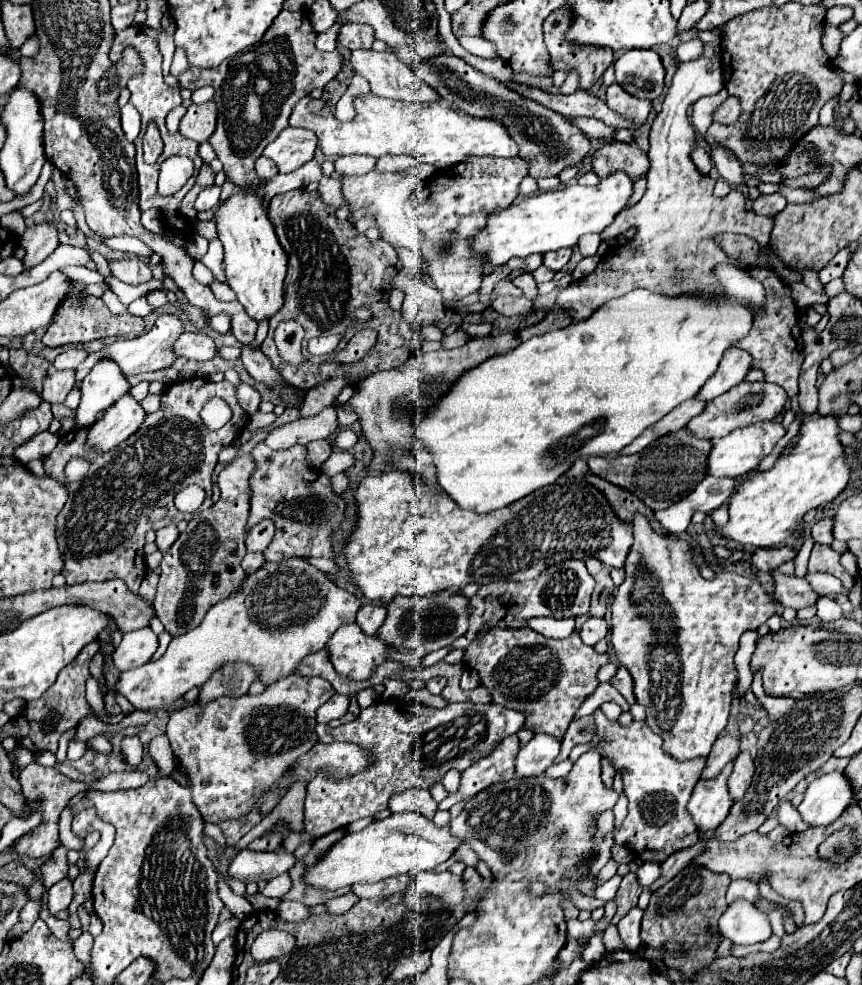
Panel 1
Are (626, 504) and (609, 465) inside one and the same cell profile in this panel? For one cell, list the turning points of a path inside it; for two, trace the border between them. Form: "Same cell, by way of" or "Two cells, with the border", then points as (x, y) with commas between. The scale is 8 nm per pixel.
Two cells, with the border (591, 472), (612, 485), (619, 486), (623, 490), (636, 494), (636, 497), (646, 506)

